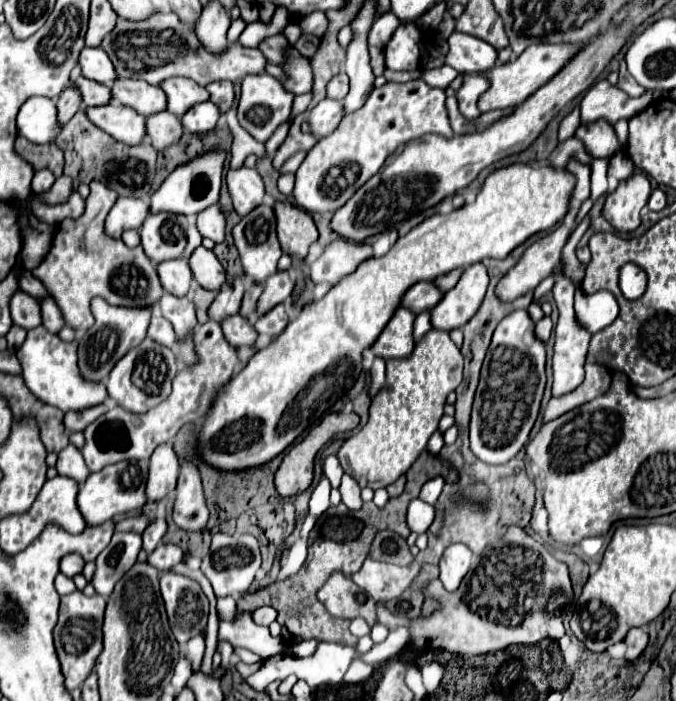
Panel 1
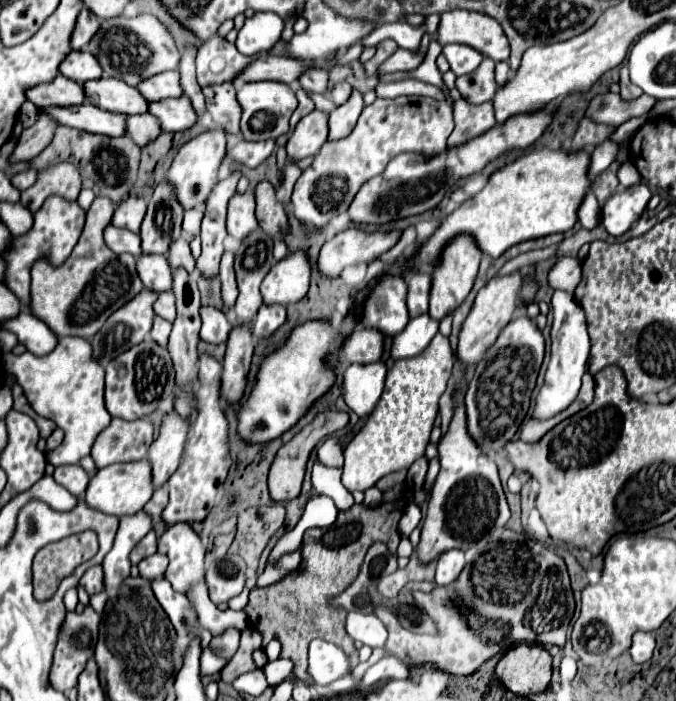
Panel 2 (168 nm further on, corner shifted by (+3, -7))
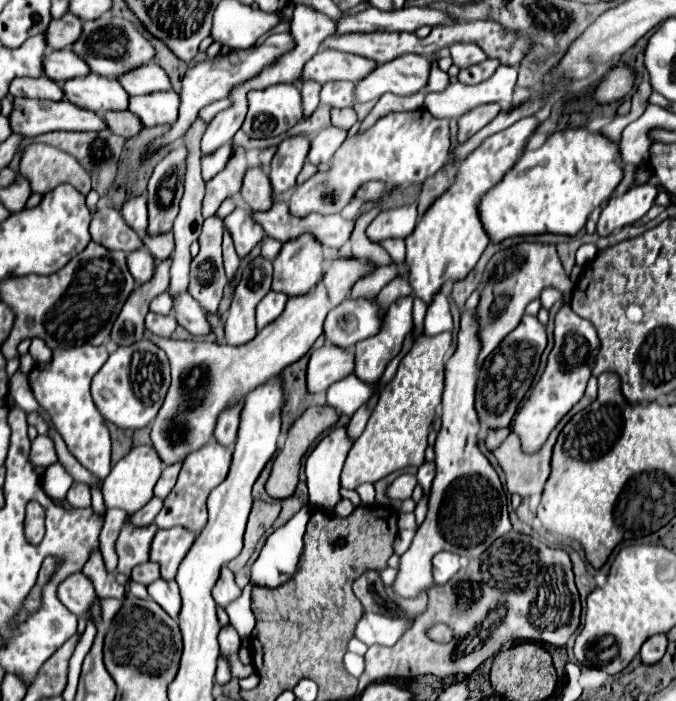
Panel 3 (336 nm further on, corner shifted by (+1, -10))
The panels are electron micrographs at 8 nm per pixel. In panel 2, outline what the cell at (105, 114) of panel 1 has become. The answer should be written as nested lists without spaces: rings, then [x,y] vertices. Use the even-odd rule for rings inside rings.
[[[82,103],[74,107],[62,107],[62,109],[50,109],[50,115],[56,119],[58,125],[76,127],[80,131],[108,135],[108,137],[120,137],[126,135],[126,117],[108,113],[104,109],[96,109],[94,105]]]

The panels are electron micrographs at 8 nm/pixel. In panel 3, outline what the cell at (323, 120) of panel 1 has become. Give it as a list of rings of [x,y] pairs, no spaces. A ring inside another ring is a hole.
[[[304,136],[286,138],[278,146],[278,152],[272,158],[272,166],[268,174],[272,184],[272,196],[284,194],[296,186],[296,176],[306,162],[308,150],[310,150],[310,142]]]

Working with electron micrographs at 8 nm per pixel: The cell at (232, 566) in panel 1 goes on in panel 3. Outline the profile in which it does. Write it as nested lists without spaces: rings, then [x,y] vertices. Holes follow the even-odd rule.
[[[224,566],[220,572],[220,578],[216,582],[216,586],[212,588],[212,598],[218,606],[228,606],[230,602],[234,602],[238,596],[242,594],[242,590],[236,586],[234,582],[234,574]]]

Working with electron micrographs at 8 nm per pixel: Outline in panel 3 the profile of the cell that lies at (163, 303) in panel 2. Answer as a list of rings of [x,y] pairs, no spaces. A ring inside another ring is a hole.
[[[168,292],[156,296],[152,302],[150,302],[150,310],[156,312],[156,314],[170,314],[172,310],[172,298]]]

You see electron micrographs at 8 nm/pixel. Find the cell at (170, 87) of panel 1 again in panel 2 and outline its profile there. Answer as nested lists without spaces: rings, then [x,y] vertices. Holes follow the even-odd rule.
[[[166,71],[160,75],[154,75],[138,85],[138,91],[148,101],[164,101],[164,99],[176,99],[184,95],[184,89],[180,87],[180,75],[178,71]]]

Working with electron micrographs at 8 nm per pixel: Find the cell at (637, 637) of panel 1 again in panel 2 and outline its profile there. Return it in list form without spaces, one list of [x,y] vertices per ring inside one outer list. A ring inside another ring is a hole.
[[[636,633],[632,639],[632,647],[630,647],[630,655],[634,663],[646,663],[652,657],[654,651],[654,633]]]

